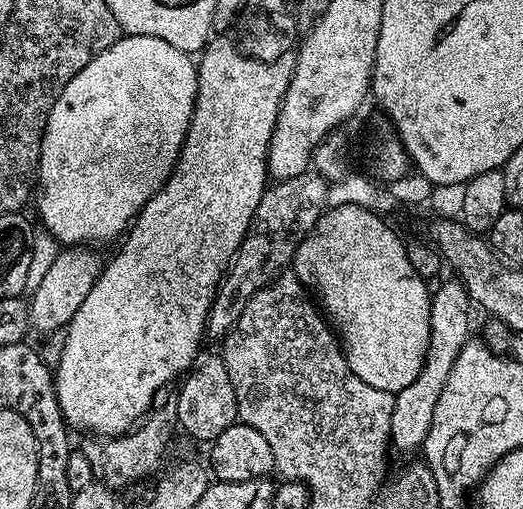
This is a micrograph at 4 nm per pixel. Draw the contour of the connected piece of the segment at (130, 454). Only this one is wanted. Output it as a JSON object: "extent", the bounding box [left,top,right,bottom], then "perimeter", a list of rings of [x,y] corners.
{"extent":[80,391,178,491],"perimeter":[[[163,391],[154,398],[149,413],[130,432],[122,433],[119,437],[86,439],[90,441],[80,445],[80,452],[88,455],[94,480],[109,485],[115,491],[122,491],[125,485],[144,480],[157,467],[170,445],[170,436],[178,428],[178,394],[174,391]]]}

